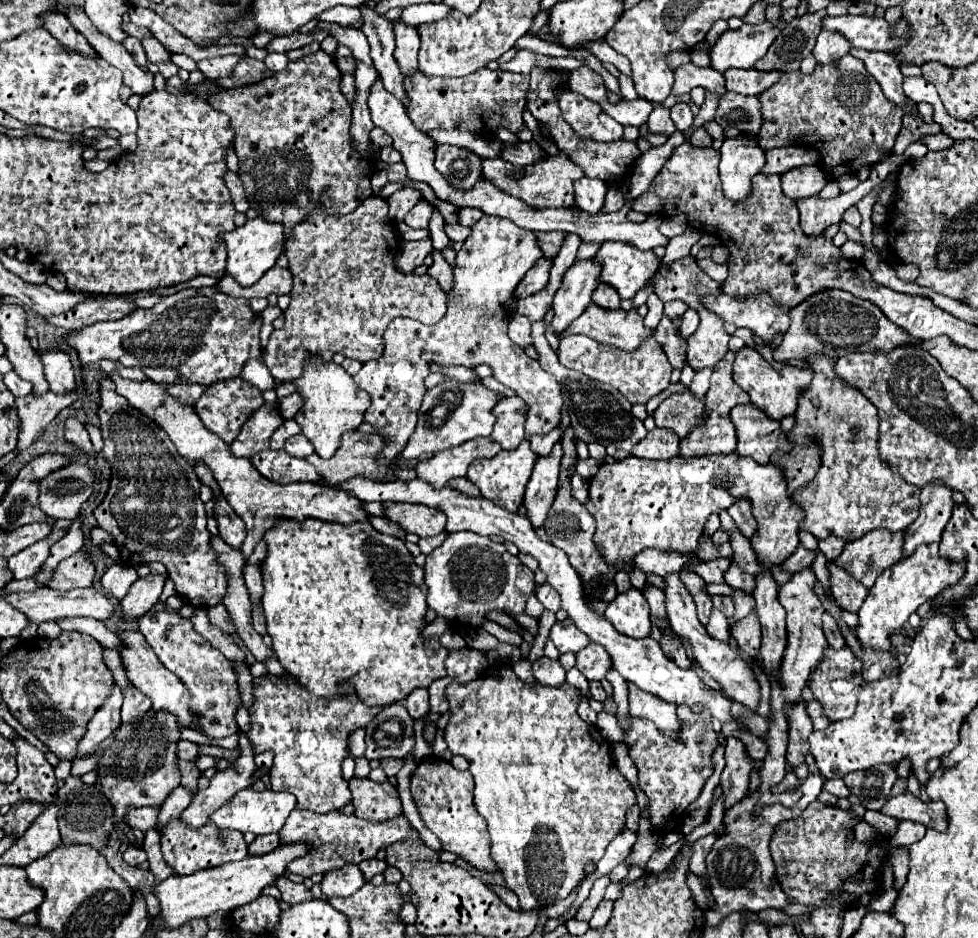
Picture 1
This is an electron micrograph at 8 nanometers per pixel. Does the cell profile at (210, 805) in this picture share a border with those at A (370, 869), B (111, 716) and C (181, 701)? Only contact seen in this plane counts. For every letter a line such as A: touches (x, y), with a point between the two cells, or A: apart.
A: apart
B: apart
C: apart

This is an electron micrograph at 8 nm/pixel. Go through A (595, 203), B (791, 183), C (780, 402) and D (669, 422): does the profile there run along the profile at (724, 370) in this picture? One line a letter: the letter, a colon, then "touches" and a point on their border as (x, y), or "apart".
A: apart
B: apart
C: touches (735, 381)
D: touches (704, 420)

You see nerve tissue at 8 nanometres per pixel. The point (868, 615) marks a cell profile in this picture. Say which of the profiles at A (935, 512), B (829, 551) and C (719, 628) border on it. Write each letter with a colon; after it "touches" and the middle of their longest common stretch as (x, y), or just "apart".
A: touches (919, 545)
B: apart
C: apart

